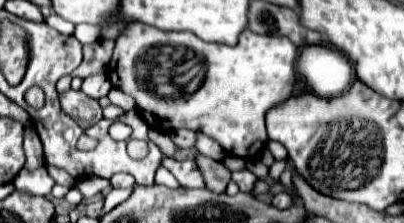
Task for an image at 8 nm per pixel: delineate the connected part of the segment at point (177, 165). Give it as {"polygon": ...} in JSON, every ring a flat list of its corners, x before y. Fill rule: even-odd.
{"polygon":[[163,158,163,164,183,188,205,188,203,186,203,176,195,164,195,160,173,160,173,158]]}

